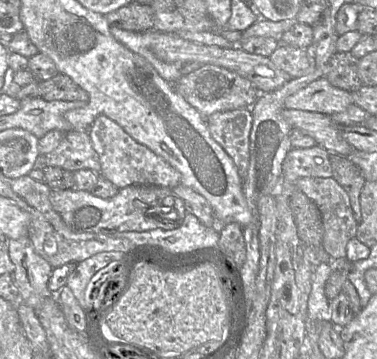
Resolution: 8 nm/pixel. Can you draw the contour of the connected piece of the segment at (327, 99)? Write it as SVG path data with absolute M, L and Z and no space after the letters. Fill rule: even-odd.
M321 77L286 98L284 109L303 110L333 115L353 104L351 92L333 86Z

